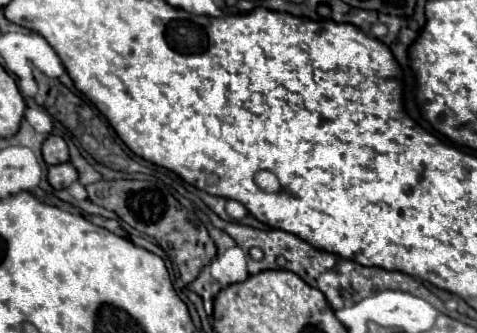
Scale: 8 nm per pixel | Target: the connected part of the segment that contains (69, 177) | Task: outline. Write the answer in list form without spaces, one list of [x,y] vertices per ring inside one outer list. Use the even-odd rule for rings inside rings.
[[[64,162],[64,164],[56,164],[56,166],[50,166],[48,168],[48,182],[56,188],[56,190],[64,190],[68,188],[72,182],[78,180],[78,170],[70,164],[70,162]]]

